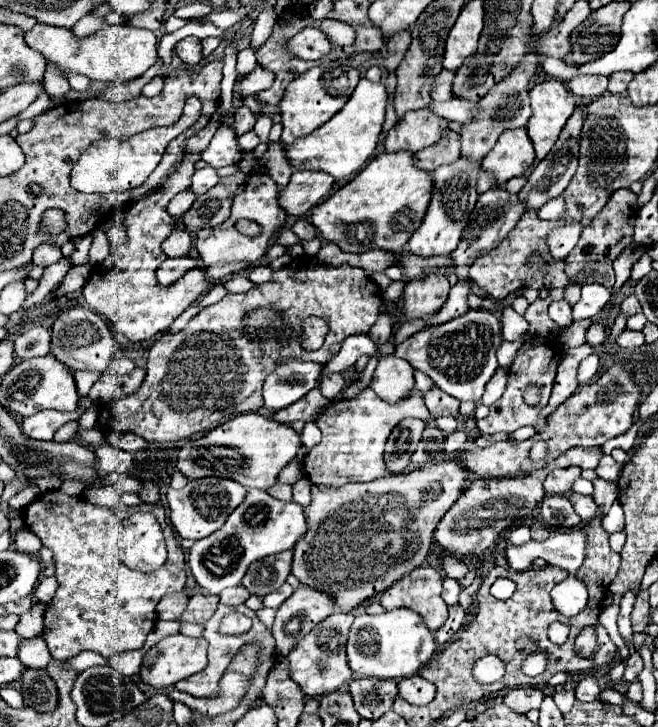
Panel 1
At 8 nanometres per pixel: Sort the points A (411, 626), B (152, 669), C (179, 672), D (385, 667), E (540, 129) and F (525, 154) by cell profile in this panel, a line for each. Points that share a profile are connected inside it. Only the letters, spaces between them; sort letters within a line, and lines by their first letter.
A D
B C
E
F

